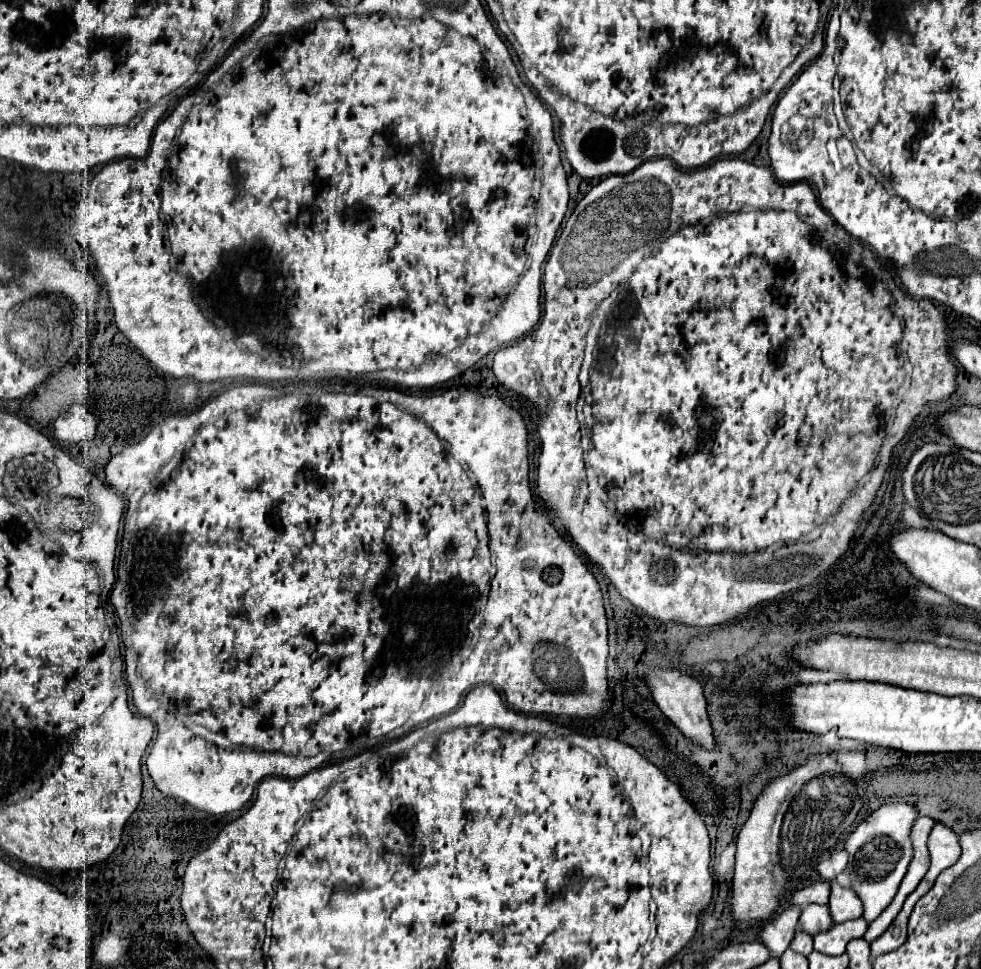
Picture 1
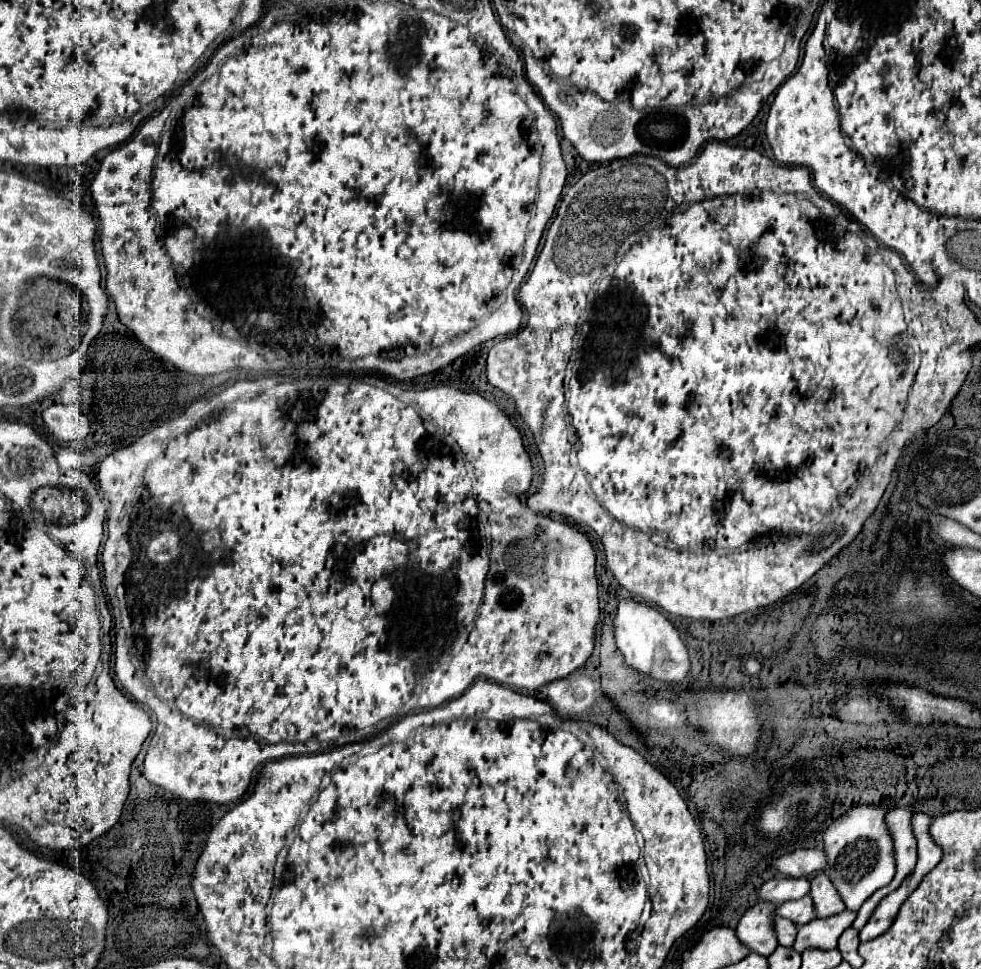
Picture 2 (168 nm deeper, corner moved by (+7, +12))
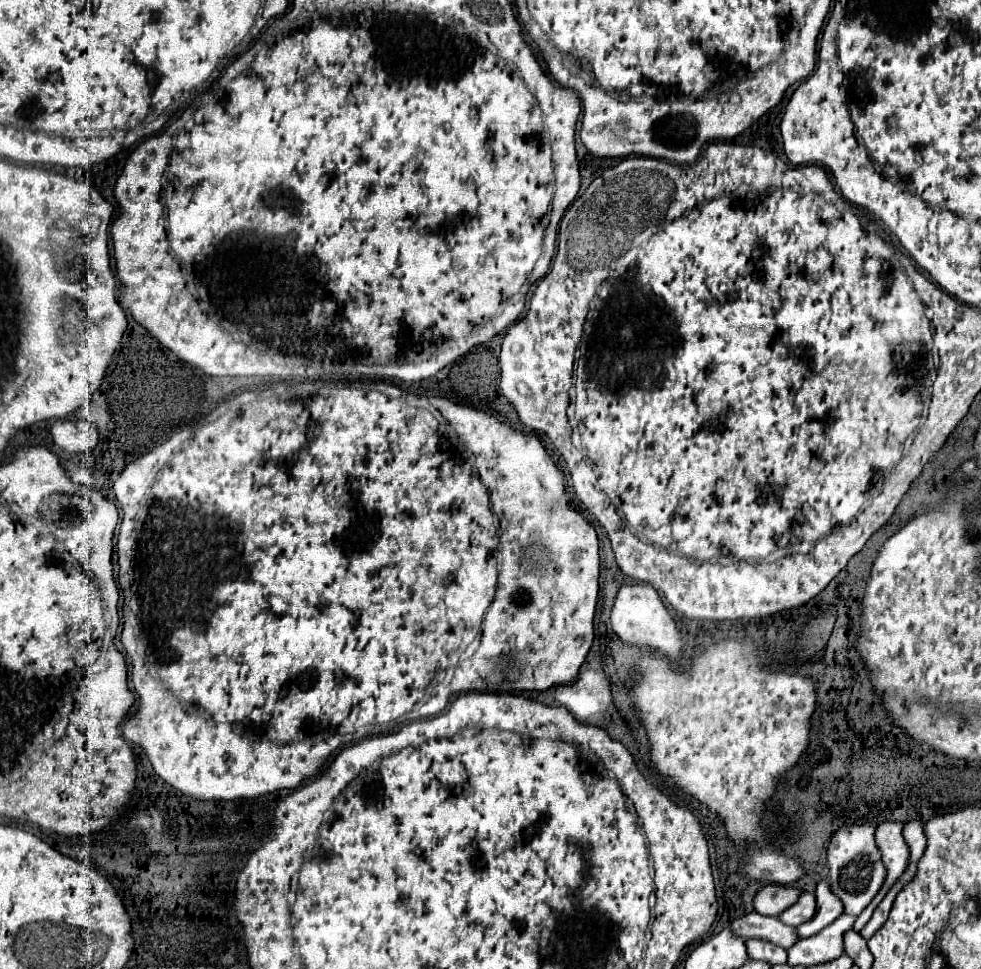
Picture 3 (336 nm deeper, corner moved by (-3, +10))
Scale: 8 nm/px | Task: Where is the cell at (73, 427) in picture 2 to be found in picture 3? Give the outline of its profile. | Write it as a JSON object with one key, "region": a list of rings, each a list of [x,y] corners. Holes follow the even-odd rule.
{"region":[[[78,418],[56,420],[50,428],[50,434],[54,444],[70,454],[92,452],[98,444],[98,430],[90,422]]]}

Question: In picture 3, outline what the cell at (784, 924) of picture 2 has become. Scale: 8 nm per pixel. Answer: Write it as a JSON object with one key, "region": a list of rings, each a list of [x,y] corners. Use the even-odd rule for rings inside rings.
{"region":[[[750,912],[750,914],[734,920],[732,932],[744,940],[764,938],[764,940],[770,940],[770,942],[786,948],[786,950],[800,940],[796,934],[796,928],[784,924],[778,916],[762,916],[758,912]]]}

